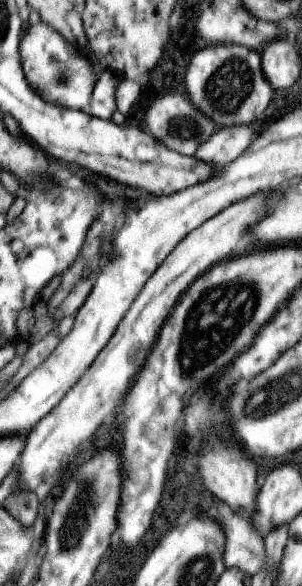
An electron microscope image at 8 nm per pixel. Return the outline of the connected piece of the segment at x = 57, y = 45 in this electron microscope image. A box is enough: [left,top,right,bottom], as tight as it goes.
[18,21,96,113]

